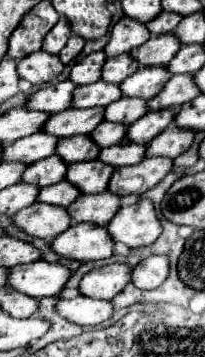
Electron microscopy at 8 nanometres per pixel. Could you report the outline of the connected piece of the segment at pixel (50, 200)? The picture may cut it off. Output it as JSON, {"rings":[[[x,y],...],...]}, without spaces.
{"rings":[[[64,179],[64,181],[56,183],[56,185],[48,185],[48,187],[40,189],[36,201],[40,201],[40,203],[48,203],[48,205],[68,207],[78,195],[80,195],[80,191],[74,189],[74,185],[70,185],[70,183]]]}

